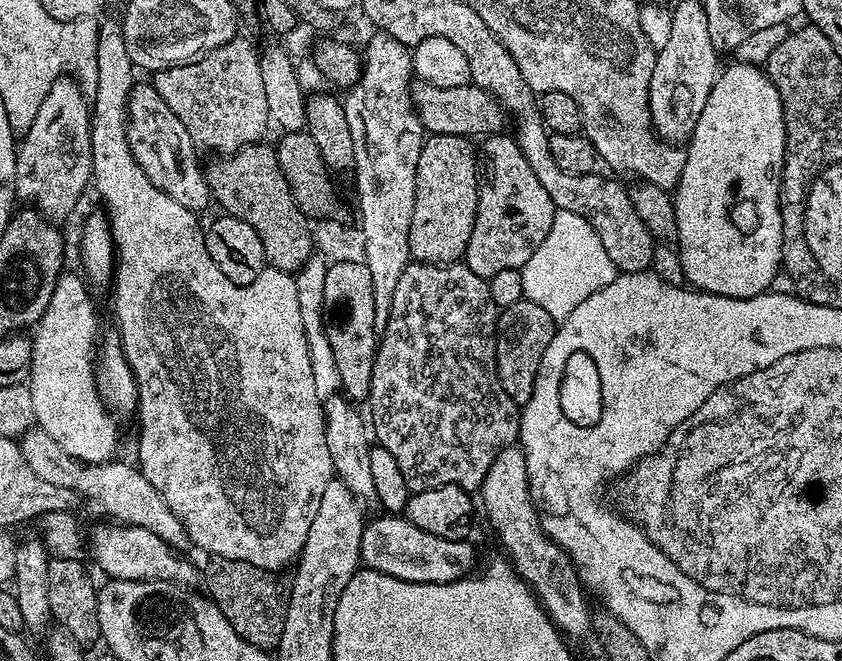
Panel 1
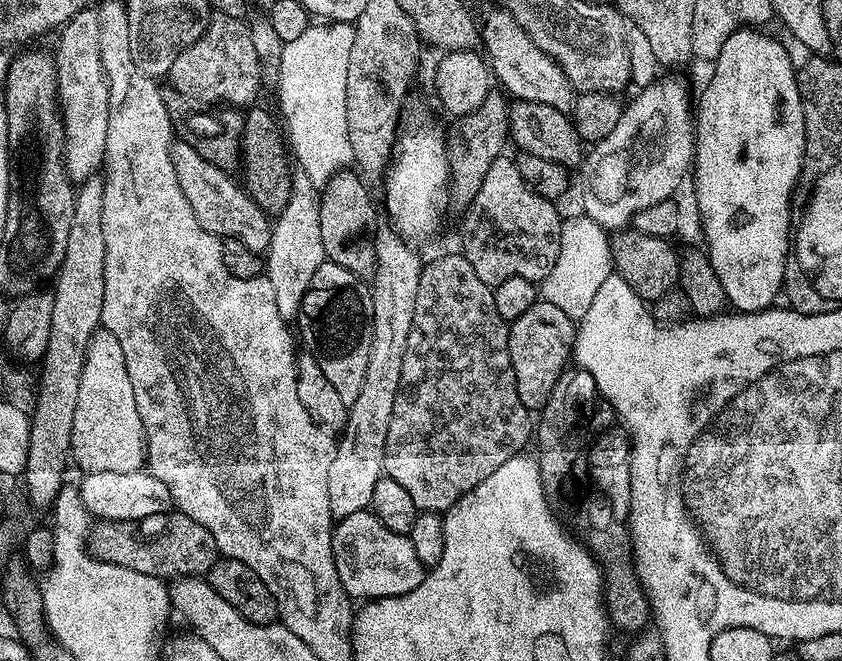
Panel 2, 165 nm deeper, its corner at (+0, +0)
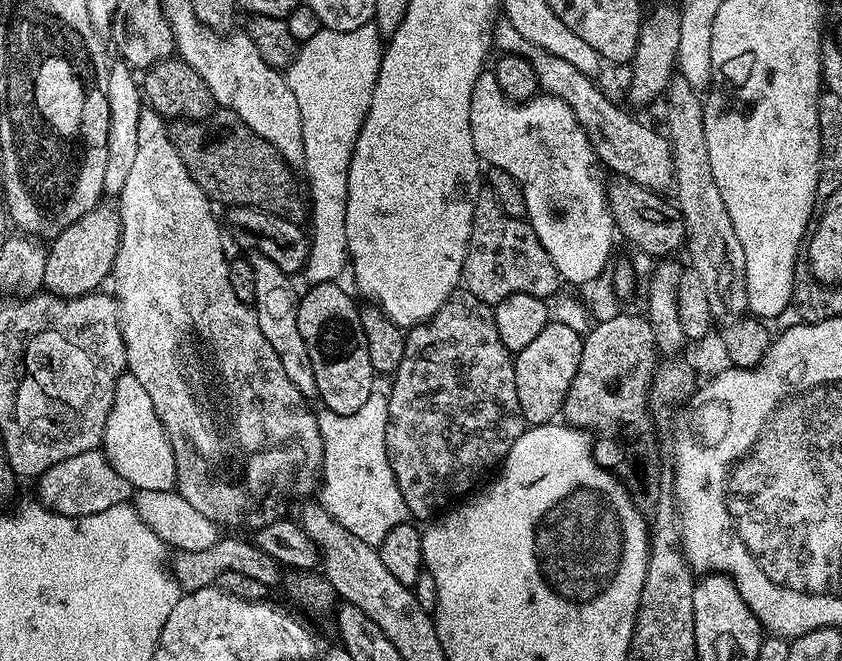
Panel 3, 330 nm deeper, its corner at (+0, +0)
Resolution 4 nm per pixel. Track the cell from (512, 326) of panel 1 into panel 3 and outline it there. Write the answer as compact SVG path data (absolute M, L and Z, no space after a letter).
M553 319L529 348L515 353L514 386L518 390L518 406L522 406L525 425L550 424L563 413L564 399L570 390L570 382L574 382L574 374L578 374L578 362L582 358L583 345L581 333L575 332L569 326Z

